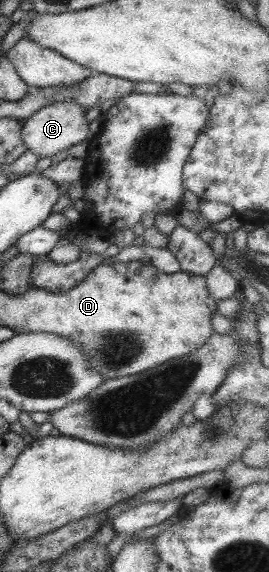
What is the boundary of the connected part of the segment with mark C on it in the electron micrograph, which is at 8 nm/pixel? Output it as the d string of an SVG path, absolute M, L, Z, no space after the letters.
M72 100L57 101L53 104L39 108L25 120L20 130L21 142L26 150L30 150L38 158L53 156L56 152L75 146L81 141L86 141L89 134L87 130L88 122L85 120L86 111Z

